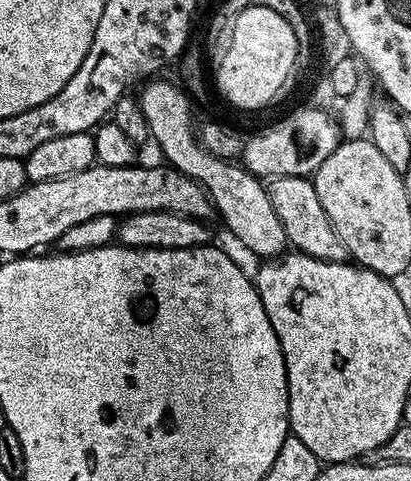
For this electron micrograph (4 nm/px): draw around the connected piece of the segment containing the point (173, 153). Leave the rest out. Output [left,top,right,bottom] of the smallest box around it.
[139,79,290,261]

